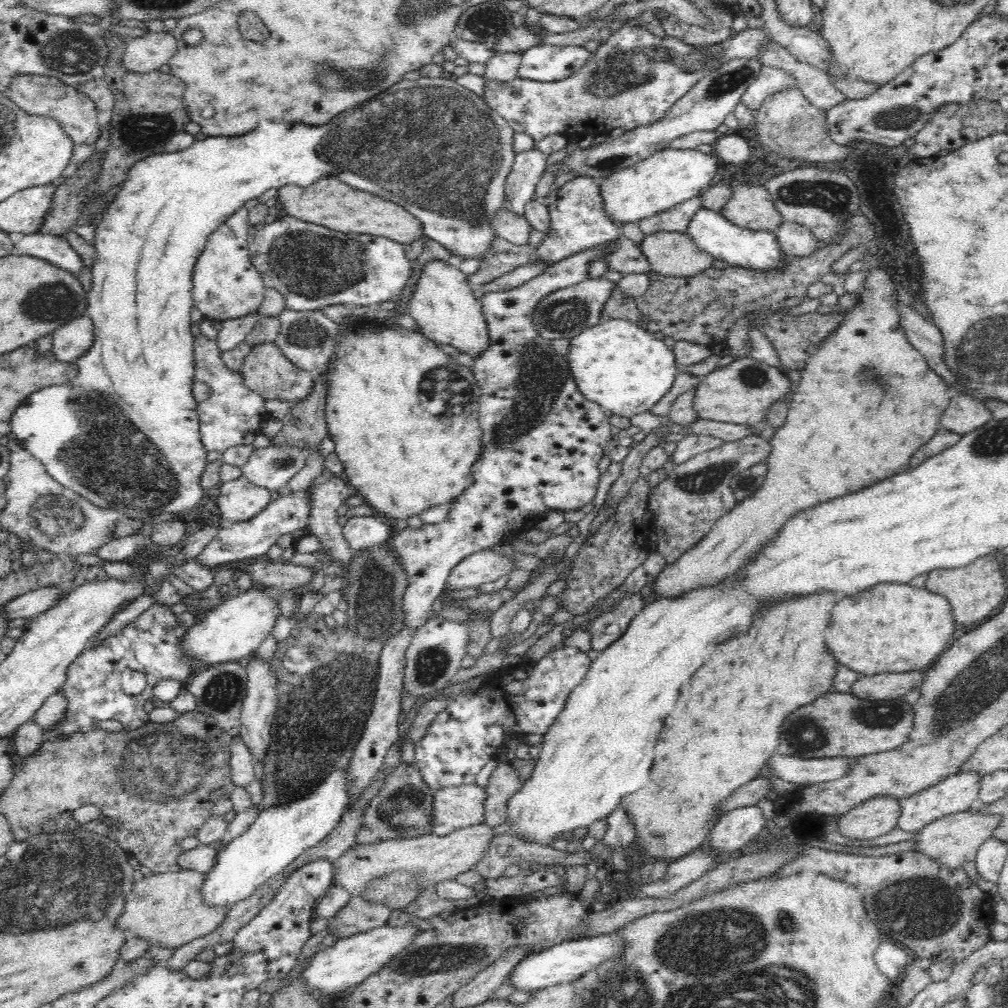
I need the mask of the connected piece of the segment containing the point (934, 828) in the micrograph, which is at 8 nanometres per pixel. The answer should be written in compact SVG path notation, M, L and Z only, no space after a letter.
M969 809L956 814L948 814L923 826L915 832L915 850L922 853L932 860L936 860L938 865L954 871L963 867L963 864L973 861L979 846L992 837L993 830L998 826L999 816L997 814L980 814Z

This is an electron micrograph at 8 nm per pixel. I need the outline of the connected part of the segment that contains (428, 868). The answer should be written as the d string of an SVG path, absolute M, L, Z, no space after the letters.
M483 822L452 831L444 836L436 836L431 832L414 838L393 838L368 844L350 847L333 863L333 885L340 886L351 896L362 896L379 878L402 871L416 877L422 889L433 888L440 882L454 880L459 874L474 870L480 859L486 856L491 840L492 826Z

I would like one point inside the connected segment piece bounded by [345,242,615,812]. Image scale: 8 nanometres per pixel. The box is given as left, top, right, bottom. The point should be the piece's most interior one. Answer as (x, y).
(542, 440)

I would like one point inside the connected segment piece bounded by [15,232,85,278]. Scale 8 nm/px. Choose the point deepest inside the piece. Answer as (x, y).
(56, 249)

